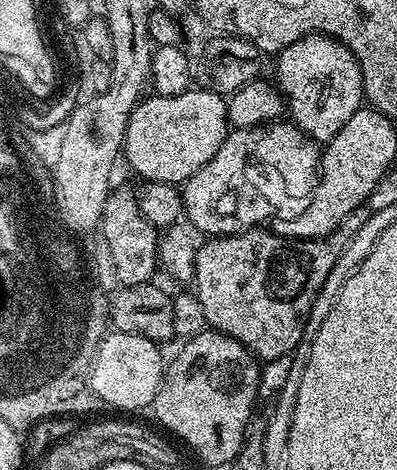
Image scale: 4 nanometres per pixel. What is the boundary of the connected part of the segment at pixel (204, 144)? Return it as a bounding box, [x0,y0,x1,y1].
[123,87,229,186]

